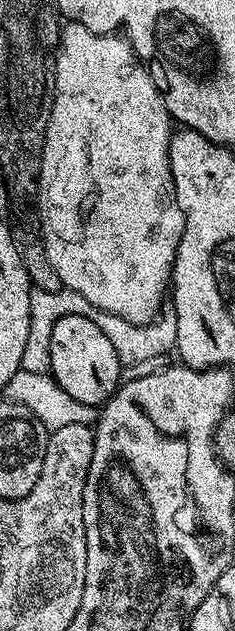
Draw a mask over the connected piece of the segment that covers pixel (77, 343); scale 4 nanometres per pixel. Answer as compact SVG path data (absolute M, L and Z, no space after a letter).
M69 313L56 321L51 331L47 358L52 361L53 371L57 371L61 379L59 385L67 387L75 397L83 401L94 401L97 407L108 402L123 379L122 358L108 340L106 330L85 315Z

